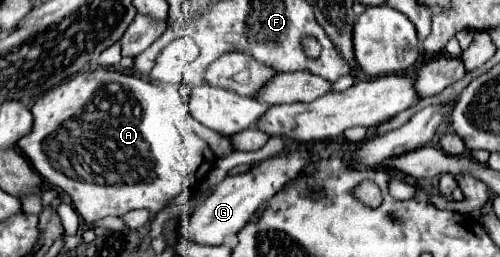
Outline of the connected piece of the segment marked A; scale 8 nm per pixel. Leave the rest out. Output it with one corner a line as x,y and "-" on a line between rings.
108,69
78,73
46,91
34,103
32,115
34,129
18,141
18,147
48,183
70,195
74,209
86,223
108,215
120,217
134,209
148,209
154,215
184,189
196,189
214,163
208,143
186,125
188,107
166,103
166,89
160,83
136,75

